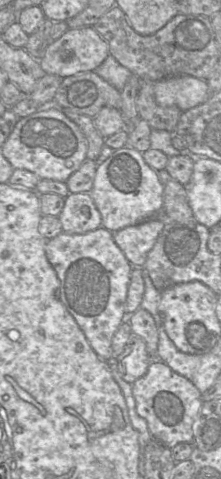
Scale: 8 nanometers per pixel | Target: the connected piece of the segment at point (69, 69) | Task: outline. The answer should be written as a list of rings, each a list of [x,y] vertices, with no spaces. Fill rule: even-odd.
[[[92,27],[68,29],[40,59],[46,74],[68,77],[94,71],[109,55],[109,45]]]

